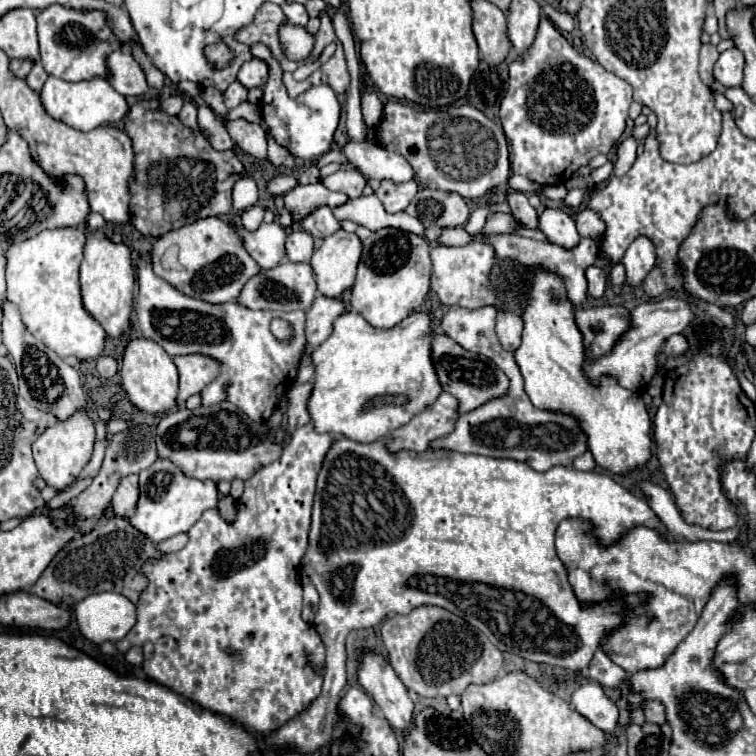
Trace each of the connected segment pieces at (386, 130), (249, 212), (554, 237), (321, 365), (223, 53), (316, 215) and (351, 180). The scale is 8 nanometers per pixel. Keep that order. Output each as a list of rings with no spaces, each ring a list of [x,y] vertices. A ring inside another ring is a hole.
[[[391,100],[385,104],[381,124],[377,126],[377,142],[387,150],[395,150],[403,154],[407,162],[413,166],[417,182],[421,182],[423,186],[457,192],[463,198],[471,198],[471,200],[481,198],[485,192],[489,192],[495,186],[507,184],[509,174],[511,174],[503,128],[469,104],[445,106],[441,110],[419,110],[407,102]]]
[[[259,205],[247,208],[247,210],[241,214],[241,224],[243,224],[243,228],[247,228],[247,230],[257,230],[257,228],[261,226],[261,222],[263,222],[264,213],[265,210]]]
[[[545,208],[545,212],[539,216],[539,228],[551,242],[559,246],[571,248],[581,240],[571,214],[559,208]]]
[[[351,310],[351,312],[345,312],[341,314],[335,324],[333,324],[333,334],[311,354],[313,358],[313,364],[315,364],[315,384],[313,384],[313,392],[311,392],[311,402],[309,402],[309,412],[311,412],[311,420],[315,424],[315,430],[319,432],[335,432],[335,434],[341,434],[341,436],[347,436],[351,440],[357,440],[357,442],[373,442],[373,440],[379,440],[379,438],[385,438],[389,432],[405,426],[415,414],[423,412],[425,408],[429,408],[437,398],[439,394],[443,392],[441,384],[439,384],[439,378],[437,378],[437,372],[435,372],[435,366],[433,366],[433,360],[431,360],[431,348],[433,348],[433,340],[435,340],[435,334],[431,332],[431,318],[427,312],[419,310],[419,312],[411,312],[403,322],[399,322],[397,326],[393,328],[375,328],[371,326],[359,312]]]
[[[223,44],[207,46],[207,58],[215,66],[225,66],[231,60],[231,50],[227,50],[227,46],[223,46]]]
[[[319,206],[313,212],[309,212],[305,218],[301,218],[297,222],[305,232],[309,232],[313,238],[327,238],[329,234],[333,234],[335,230],[339,230],[339,222],[335,220],[335,216],[331,214],[331,210],[327,206]]]
[[[339,170],[321,180],[329,190],[337,190],[347,194],[349,198],[359,198],[367,184],[365,176],[359,170]]]

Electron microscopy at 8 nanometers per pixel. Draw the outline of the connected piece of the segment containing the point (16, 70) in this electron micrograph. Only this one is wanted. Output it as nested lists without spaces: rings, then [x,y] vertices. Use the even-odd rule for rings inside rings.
[[[13,60],[11,62],[11,72],[19,78],[25,78],[33,68],[33,60]]]

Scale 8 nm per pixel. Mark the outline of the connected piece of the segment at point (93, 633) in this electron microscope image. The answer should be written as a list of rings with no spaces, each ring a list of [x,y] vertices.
[[[99,592],[75,606],[75,620],[87,640],[119,642],[135,626],[135,606],[123,594]]]

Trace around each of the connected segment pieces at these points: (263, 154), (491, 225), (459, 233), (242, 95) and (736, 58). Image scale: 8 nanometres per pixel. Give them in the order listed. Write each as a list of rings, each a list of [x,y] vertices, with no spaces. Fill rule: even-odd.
[[[223,118],[223,124],[225,124],[229,136],[237,142],[237,146],[243,152],[251,154],[259,162],[265,162],[265,158],[267,158],[267,140],[265,140],[265,130],[259,124],[251,124],[243,118],[239,118],[239,120]]]
[[[497,212],[493,214],[485,228],[483,228],[483,234],[493,234],[493,232],[511,232],[511,224],[513,224],[513,216],[508,213]]]
[[[453,226],[453,228],[441,228],[441,234],[437,238],[437,244],[441,246],[467,246],[473,242],[473,236],[467,234],[463,226]]]
[[[235,80],[235,82],[225,90],[225,106],[227,106],[227,108],[235,108],[239,102],[247,100],[247,94],[249,94],[249,90],[247,90],[239,80]]]
[[[729,48],[725,50],[713,70],[715,80],[719,80],[725,88],[731,86],[741,86],[743,82],[743,68],[745,68],[745,58],[739,48]]]

